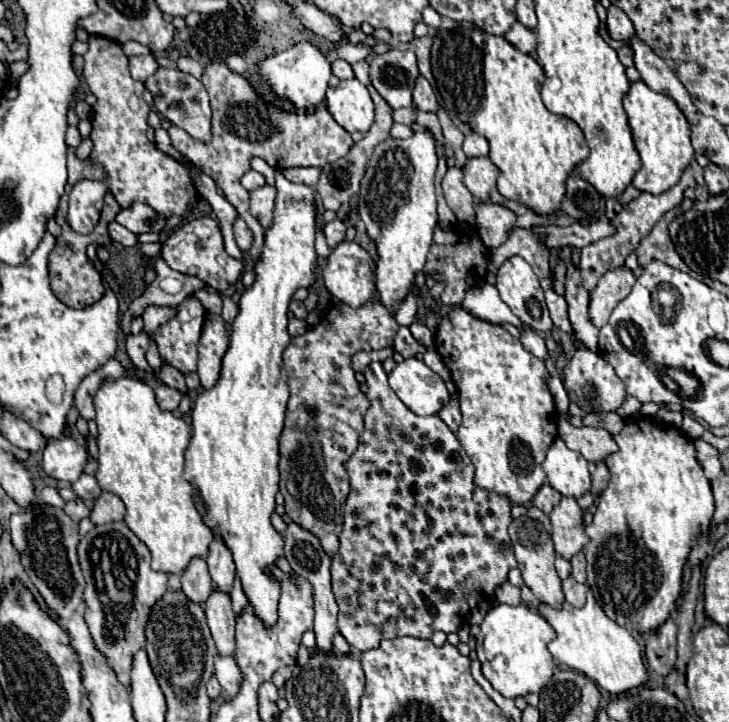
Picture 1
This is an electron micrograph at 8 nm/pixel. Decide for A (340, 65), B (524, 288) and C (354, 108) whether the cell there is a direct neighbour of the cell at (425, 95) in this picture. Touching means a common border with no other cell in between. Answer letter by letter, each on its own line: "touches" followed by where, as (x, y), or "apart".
A: apart
B: apart
C: apart

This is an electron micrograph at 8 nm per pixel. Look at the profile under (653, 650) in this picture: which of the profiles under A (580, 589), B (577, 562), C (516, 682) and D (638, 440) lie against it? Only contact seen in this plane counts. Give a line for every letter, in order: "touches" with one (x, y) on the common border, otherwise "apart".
A: apart
B: apart
C: apart
D: touches (659, 627)

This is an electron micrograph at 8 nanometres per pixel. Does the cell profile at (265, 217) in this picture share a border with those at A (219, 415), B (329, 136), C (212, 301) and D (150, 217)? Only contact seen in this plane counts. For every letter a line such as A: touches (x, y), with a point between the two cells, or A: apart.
A: touches (273, 208)
B: touches (251, 213)
C: apart
D: apart

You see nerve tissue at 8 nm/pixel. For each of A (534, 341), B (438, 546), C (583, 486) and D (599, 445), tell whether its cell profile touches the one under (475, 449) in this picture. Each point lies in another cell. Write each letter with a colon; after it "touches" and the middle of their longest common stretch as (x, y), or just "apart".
A: touches (531, 352)
B: touches (474, 473)
C: touches (543, 461)
D: touches (557, 427)

